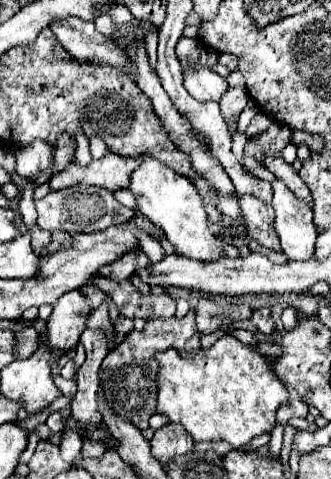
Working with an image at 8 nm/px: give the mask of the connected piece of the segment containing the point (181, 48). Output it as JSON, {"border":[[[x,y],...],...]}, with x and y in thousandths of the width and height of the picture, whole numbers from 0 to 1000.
{"border":[[[550,75],[544,84],[538,84],[538,92],[532,92],[532,117],[556,117],[556,121],[598,121],[598,113],[604,113],[604,88],[598,88],[598,79],[562,79],[562,75]]]}

